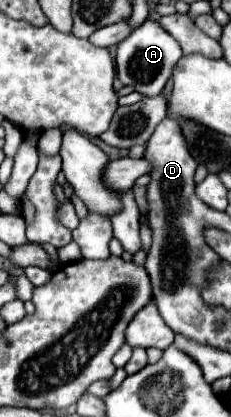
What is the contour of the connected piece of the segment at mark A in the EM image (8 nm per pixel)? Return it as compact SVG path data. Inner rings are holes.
M147 19L127 39L117 45L117 77L123 85L135 87L141 95L159 95L173 73L175 63L181 59L179 43L161 27L159 21Z

